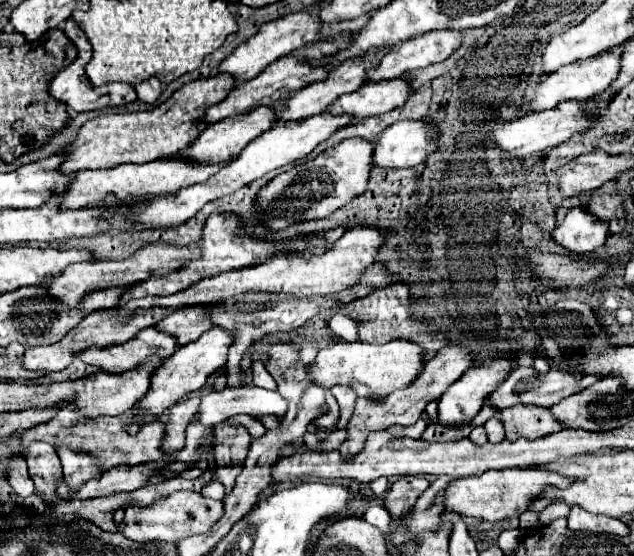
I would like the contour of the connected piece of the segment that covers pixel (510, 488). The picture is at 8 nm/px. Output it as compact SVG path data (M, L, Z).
M543 469L485 471L483 475L455 479L445 489L445 505L447 505L447 511L455 511L459 515L497 523L503 519L519 517L523 511L527 511L529 503L541 499L541 491L545 487L569 487L569 479L565 479L563 475L551 473L551 471L543 471Z

